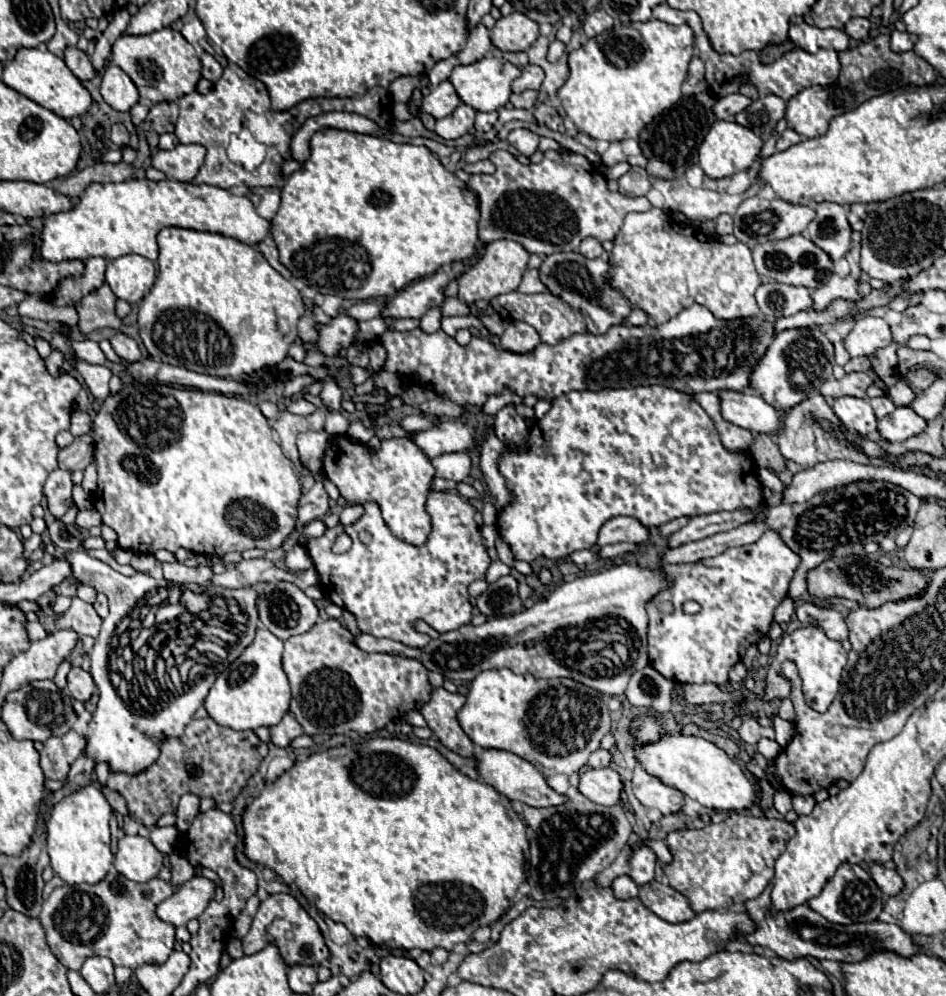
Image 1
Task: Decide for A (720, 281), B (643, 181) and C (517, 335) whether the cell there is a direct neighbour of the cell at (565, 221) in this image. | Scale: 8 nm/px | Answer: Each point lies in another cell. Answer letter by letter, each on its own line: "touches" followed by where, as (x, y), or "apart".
A: touches (624, 219)
B: touches (630, 195)
C: apart

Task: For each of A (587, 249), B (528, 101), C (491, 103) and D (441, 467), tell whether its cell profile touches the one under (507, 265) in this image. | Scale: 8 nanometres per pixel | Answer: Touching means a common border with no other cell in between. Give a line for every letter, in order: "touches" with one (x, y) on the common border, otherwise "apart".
A: apart
B: apart
C: apart
D: apart

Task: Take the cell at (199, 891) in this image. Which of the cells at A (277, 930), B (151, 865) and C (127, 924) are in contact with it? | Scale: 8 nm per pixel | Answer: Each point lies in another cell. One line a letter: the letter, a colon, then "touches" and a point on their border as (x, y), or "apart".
A: apart
B: apart
C: touches (160, 902)

